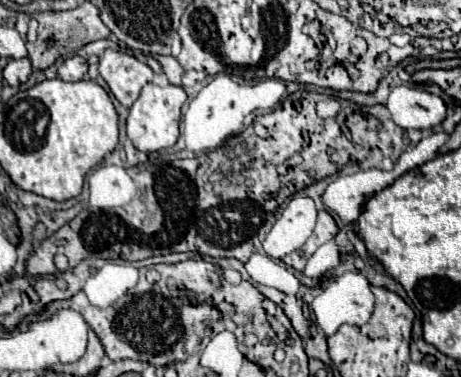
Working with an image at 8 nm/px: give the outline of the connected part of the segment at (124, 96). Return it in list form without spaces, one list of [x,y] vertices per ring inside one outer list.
[[[104,51],[98,67],[102,79],[108,83],[112,95],[124,105],[132,107],[142,87],[154,79],[152,69],[124,51]]]

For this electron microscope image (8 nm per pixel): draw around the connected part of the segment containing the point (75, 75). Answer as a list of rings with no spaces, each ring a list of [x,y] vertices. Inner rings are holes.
[[[78,55],[64,59],[62,65],[58,67],[58,77],[62,81],[82,81],[86,79],[86,73],[88,73],[88,63],[84,57]]]

